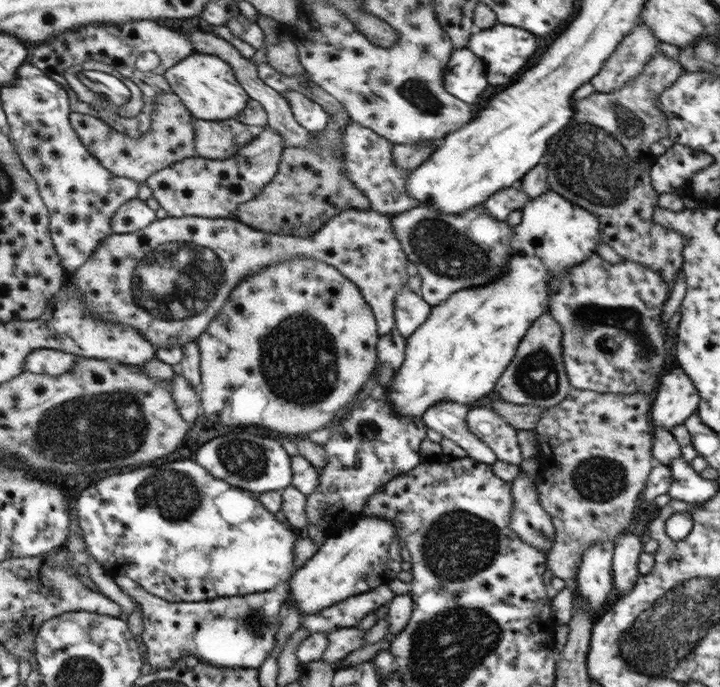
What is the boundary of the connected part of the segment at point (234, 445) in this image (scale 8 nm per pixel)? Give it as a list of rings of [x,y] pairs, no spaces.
[[[236,430],[238,434],[224,434],[200,448],[200,454],[194,454],[196,460],[203,464],[212,476],[227,481],[249,492],[262,494],[269,491],[283,491],[294,484],[294,470],[290,470],[290,456],[286,450],[270,438],[248,434]]]

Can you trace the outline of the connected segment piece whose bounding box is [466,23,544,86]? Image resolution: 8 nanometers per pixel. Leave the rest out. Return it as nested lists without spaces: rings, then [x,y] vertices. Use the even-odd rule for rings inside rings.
[[[497,23],[492,28],[481,29],[480,32],[471,36],[466,47],[486,62],[487,76],[494,86],[514,82],[518,78],[516,74],[524,72],[524,68],[530,66],[528,58],[532,58],[534,52],[538,52],[544,46],[542,38],[538,38],[535,34],[528,34],[528,32],[529,30],[522,30],[516,25]]]

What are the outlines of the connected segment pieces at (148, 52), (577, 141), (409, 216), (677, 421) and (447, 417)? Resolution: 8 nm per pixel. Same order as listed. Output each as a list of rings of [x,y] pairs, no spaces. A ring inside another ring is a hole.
[[[140,20],[140,22],[132,22],[132,24],[122,24],[120,28],[118,28],[118,24],[104,24],[104,28],[102,28],[102,26],[94,26],[94,24],[90,24],[90,26],[82,26],[82,30],[80,30],[80,32],[78,32],[78,30],[72,30],[72,32],[66,32],[66,34],[60,34],[60,36],[56,36],[56,38],[54,38],[52,42],[44,42],[44,44],[40,44],[40,46],[38,46],[38,50],[32,50],[33,52],[32,58],[29,60],[29,62],[36,63],[38,65],[38,68],[41,68],[44,72],[48,73],[48,76],[50,76],[54,80],[57,80],[58,83],[62,85],[64,90],[68,92],[68,96],[70,96],[70,108],[72,108],[72,112],[80,112],[82,114],[88,114],[91,116],[98,116],[98,114],[100,114],[100,112],[98,112],[96,108],[92,108],[92,106],[98,106],[98,105],[84,102],[79,97],[79,93],[76,93],[73,90],[71,84],[69,83],[69,80],[64,76],[64,74],[70,67],[73,67],[79,64],[84,64],[86,61],[90,62],[91,60],[99,60],[100,62],[104,61],[106,62],[106,64],[111,64],[112,66],[116,66],[116,70],[118,70],[118,72],[120,72],[122,76],[127,76],[127,77],[132,78],[132,80],[136,81],[136,84],[139,84],[142,88],[144,88],[144,92],[146,92],[147,103],[145,104],[144,110],[136,117],[127,117],[127,120],[124,120],[124,119],[116,120],[116,118],[104,118],[103,120],[104,122],[108,120],[108,122],[106,122],[107,124],[110,124],[112,128],[114,128],[116,131],[120,133],[123,133],[124,135],[126,135],[126,137],[135,138],[135,140],[137,140],[137,138],[140,138],[141,136],[144,136],[145,134],[148,134],[153,129],[153,124],[154,124],[153,116],[159,107],[159,96],[163,92],[173,91],[172,85],[170,84],[170,81],[167,79],[167,72],[172,67],[176,66],[181,60],[184,60],[184,58],[188,58],[188,56],[192,56],[192,54],[196,54],[196,52],[198,52],[198,50],[196,50],[196,46],[192,44],[192,40],[190,40],[190,37],[186,33],[184,34],[179,31],[176,32],[176,30],[170,30],[170,28],[166,28],[166,26],[160,26],[160,24],[166,24],[166,23],[160,23],[160,22],[156,22],[153,20]]]
[[[660,53],[650,59],[640,74],[611,93],[592,93],[587,98],[575,102],[576,112],[570,124],[550,140],[550,149],[542,160],[548,173],[549,190],[567,197],[572,204],[588,209],[600,220],[601,237],[604,244],[613,248],[624,261],[643,264],[659,273],[667,282],[675,281],[682,270],[683,248],[686,237],[673,228],[666,228],[654,219],[658,196],[649,175],[652,162],[650,144],[669,136],[665,116],[655,105],[665,88],[675,83],[684,72],[678,59]]]
[[[477,204],[463,214],[446,214],[431,206],[418,206],[395,216],[395,235],[404,240],[403,251],[422,278],[424,302],[430,306],[443,303],[456,291],[482,287],[499,279],[511,258],[512,226],[496,220]]]
[[[674,368],[660,380],[659,390],[654,392],[652,420],[656,426],[672,430],[685,424],[699,411],[701,396],[684,369]]]
[[[440,401],[432,404],[432,408],[428,408],[426,414],[423,414],[423,421],[428,429],[436,430],[444,438],[450,438],[466,450],[468,457],[481,463],[492,464],[497,460],[497,456],[489,446],[469,431],[466,425],[468,412],[468,405]]]

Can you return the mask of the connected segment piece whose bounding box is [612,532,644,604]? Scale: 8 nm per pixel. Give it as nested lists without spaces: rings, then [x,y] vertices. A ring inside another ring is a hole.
[[[624,532],[618,539],[615,548],[615,596],[612,604],[627,592],[632,590],[639,577],[637,567],[638,556],[642,554],[644,543],[640,537],[630,532]]]

